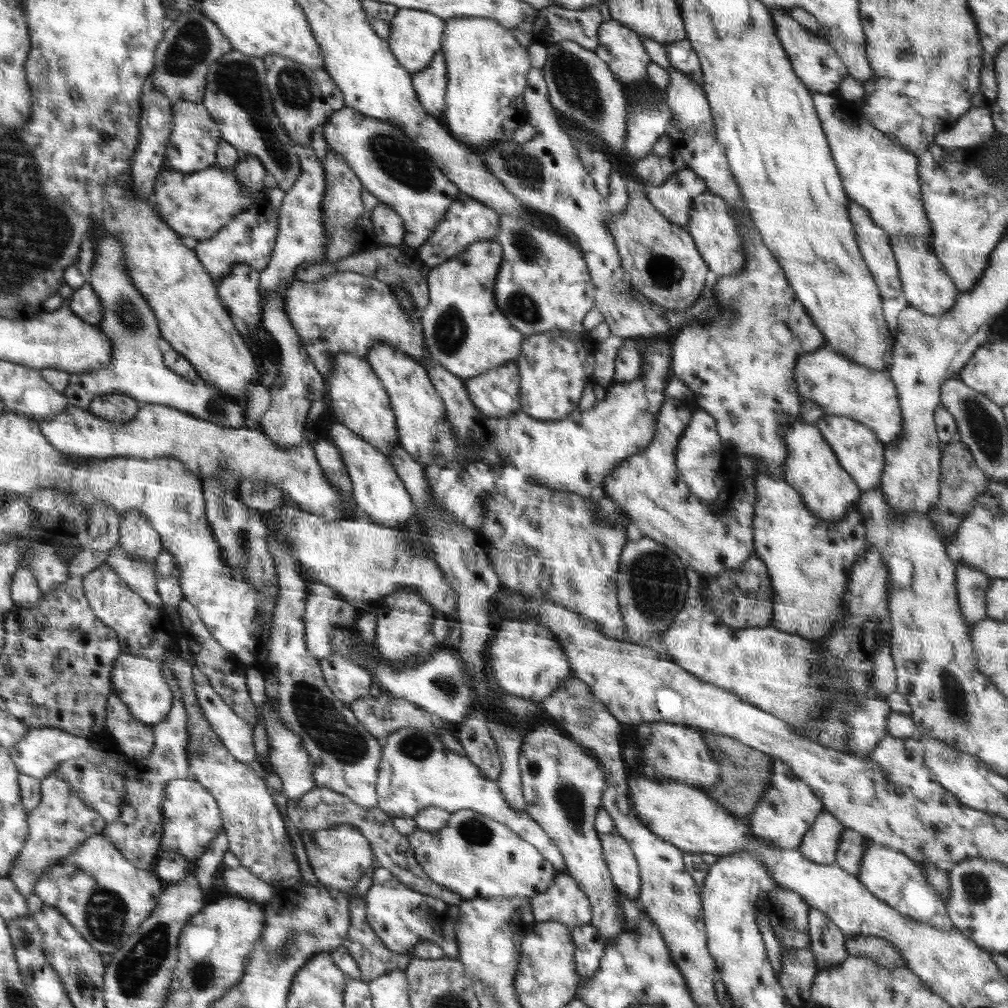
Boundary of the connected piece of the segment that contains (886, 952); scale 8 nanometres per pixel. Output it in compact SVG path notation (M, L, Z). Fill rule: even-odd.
M845 935L845 949L849 956L869 958L878 966L906 966L902 955L892 943L877 936Z

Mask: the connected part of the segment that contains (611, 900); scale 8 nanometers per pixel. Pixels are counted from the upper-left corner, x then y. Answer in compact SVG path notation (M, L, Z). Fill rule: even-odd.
M547 717L542 720L540 726L524 727L524 729L528 729L528 732L523 732L523 736L526 738L521 752L520 766L522 768L522 789L526 800L525 811L558 844L564 856L565 872L570 877L574 877L580 887L588 894L593 905L592 923L608 944L610 940L624 933L621 924L625 916L617 904L616 886L610 875L609 866L606 865L604 849L601 847L601 839L596 829L597 810L601 807L605 790L608 788L606 773L602 772L602 766L594 754L590 756L588 750L566 736Z

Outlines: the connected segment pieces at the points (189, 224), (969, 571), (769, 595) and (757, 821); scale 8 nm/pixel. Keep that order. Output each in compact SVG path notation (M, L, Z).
M215 165L192 173L161 171L154 179L153 198L165 224L180 236L191 236L198 241L212 239L225 224L260 200L241 187L236 172Z
M956 565L957 599L964 618L971 624L987 617L986 591L993 580L968 565Z
M755 554L750 555L737 569L722 571L719 575L703 576L699 580L699 594L705 598L711 611L726 625L736 629L764 628L772 624L773 590L767 566Z
M773 758L774 766L770 773L768 792L760 798L760 804L748 815L749 830L764 844L778 848L797 848L803 836L824 811L822 800L807 786L796 778L792 770L778 758Z

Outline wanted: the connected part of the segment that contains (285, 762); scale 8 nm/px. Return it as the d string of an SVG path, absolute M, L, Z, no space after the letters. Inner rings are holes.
M267 701L264 703L264 728L268 737L268 752L269 762L274 768L274 772L278 773L278 776L282 781L282 791L284 796L292 802L300 802L302 796L306 796L306 792L311 792L317 787L316 780L313 779L314 764L310 761L310 754L305 748L305 744L298 737L294 735L294 732L290 729L286 729L284 723L281 722L277 712L271 707L273 702Z

